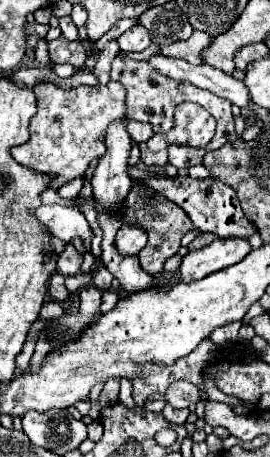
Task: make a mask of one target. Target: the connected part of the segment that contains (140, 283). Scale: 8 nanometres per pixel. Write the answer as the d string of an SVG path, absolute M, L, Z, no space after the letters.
M98 215L98 223L100 223L102 231L104 231L104 237L102 237L102 257L100 259L108 267L108 271L120 281L122 289L126 289L128 293L150 289L156 279L152 275L148 275L140 267L138 257L122 257L116 251L116 247L114 247L114 235L122 227L122 221L114 219L114 217Z

